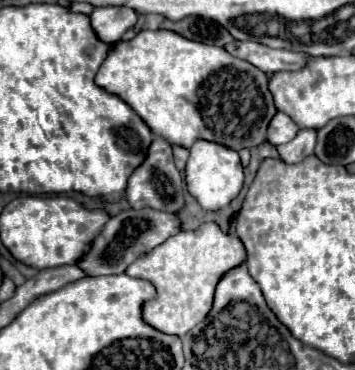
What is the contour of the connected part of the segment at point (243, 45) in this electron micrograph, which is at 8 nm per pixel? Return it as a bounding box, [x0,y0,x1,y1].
[225,40,307,74]

